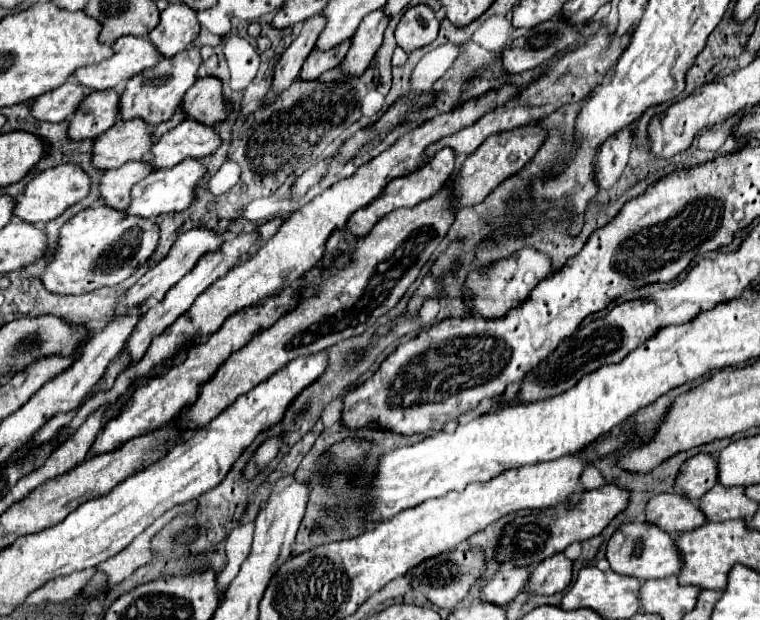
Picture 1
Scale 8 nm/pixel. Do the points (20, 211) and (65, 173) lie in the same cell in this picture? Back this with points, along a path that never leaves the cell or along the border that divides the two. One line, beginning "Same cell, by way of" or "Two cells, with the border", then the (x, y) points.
Same cell, by way of (36, 202)

